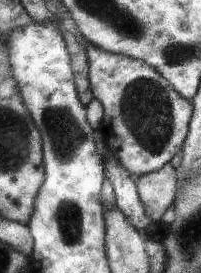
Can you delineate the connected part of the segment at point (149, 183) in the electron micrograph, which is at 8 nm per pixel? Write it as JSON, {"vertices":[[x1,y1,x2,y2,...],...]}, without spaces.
{"vertices":[[171,163,158,171,142,174,135,179,136,189,143,203,146,216,159,222,163,212,173,204,179,181]]}

